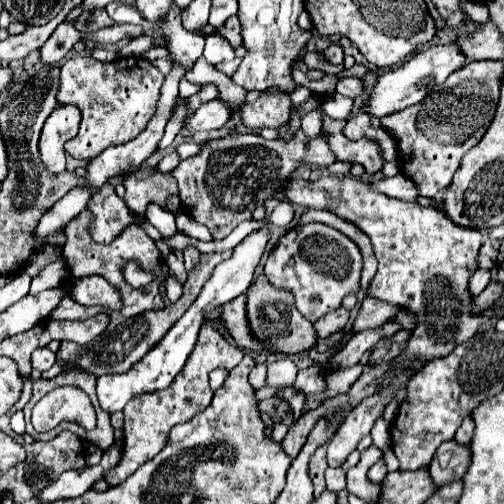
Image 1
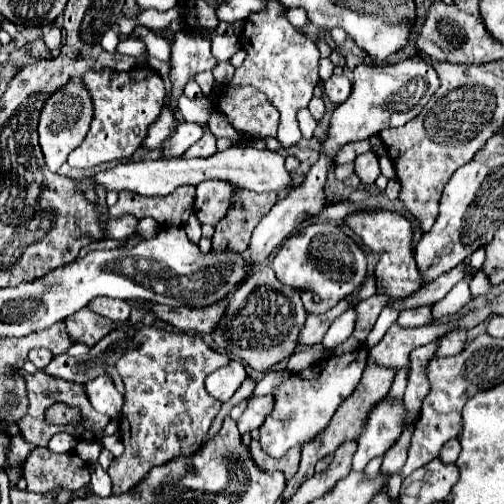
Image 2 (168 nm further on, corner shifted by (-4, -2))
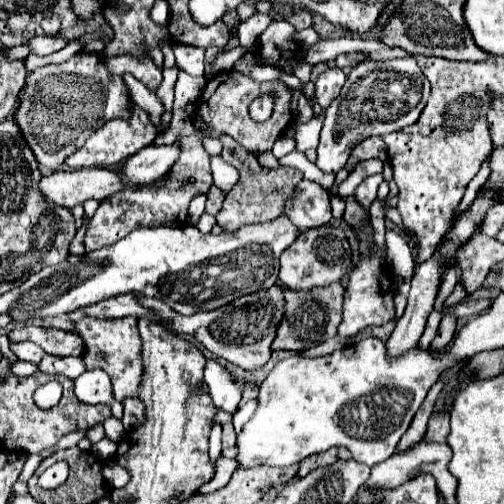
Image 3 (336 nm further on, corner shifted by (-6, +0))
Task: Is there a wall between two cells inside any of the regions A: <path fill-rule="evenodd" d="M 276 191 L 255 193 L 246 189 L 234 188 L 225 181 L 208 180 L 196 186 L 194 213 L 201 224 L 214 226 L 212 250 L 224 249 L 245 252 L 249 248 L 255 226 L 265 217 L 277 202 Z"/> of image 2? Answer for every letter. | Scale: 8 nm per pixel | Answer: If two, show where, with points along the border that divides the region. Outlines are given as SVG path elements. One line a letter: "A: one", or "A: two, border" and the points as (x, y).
A: two, border (234, 188), (229, 199), (228, 209), (214, 226)

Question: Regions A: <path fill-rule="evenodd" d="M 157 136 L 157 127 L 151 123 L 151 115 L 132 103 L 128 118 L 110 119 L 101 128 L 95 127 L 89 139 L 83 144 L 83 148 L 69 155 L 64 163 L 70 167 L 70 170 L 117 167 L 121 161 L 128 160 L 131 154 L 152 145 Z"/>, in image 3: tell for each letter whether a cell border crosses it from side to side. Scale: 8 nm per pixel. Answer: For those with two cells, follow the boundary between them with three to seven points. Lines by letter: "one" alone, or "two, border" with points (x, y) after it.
A: one

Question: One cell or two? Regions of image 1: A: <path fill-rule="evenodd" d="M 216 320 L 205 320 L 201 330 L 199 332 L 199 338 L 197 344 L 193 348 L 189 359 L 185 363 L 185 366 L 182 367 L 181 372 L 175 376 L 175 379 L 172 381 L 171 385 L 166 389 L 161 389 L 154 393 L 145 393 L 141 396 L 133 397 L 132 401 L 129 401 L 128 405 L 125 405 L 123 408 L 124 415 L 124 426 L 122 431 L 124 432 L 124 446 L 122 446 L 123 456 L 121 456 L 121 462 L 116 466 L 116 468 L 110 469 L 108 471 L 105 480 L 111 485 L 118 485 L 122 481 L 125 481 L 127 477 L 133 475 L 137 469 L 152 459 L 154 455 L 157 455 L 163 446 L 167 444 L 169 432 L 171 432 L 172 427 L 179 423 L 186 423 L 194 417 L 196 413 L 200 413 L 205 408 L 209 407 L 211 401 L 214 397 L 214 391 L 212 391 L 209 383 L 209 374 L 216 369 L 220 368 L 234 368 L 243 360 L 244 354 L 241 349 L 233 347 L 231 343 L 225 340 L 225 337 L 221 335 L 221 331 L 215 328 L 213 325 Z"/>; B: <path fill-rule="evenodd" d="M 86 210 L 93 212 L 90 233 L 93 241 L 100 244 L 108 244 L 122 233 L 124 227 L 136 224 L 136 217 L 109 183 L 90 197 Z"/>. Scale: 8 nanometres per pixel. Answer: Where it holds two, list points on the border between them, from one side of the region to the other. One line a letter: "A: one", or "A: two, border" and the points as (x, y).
A: one
B: one

